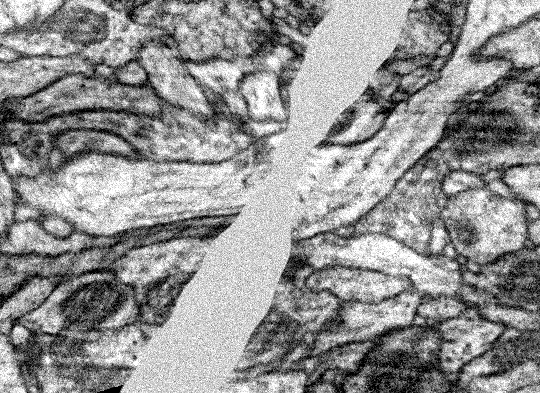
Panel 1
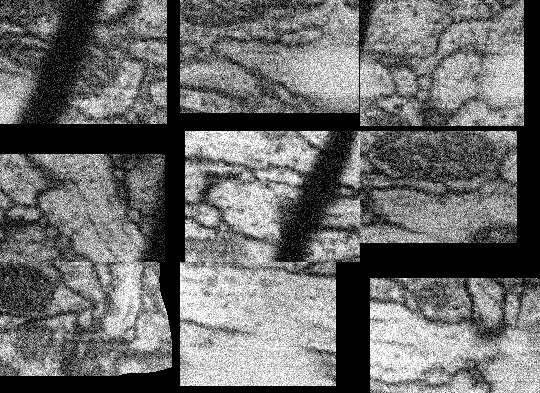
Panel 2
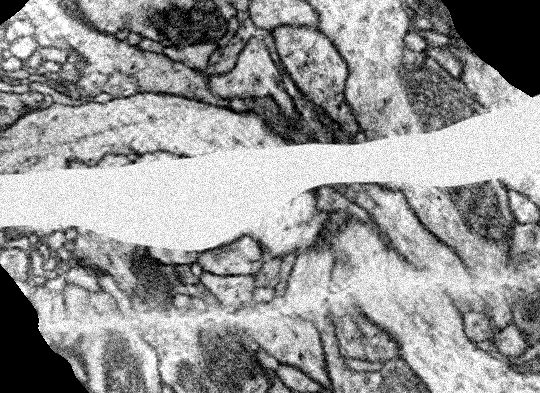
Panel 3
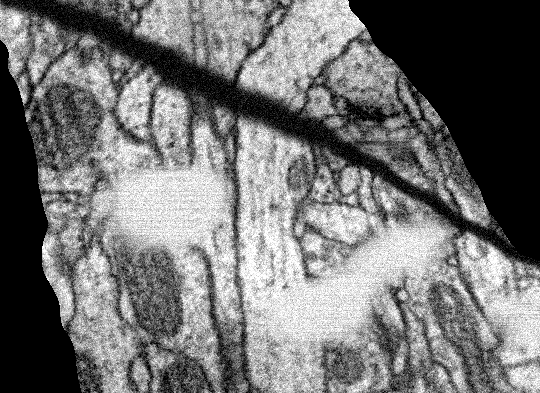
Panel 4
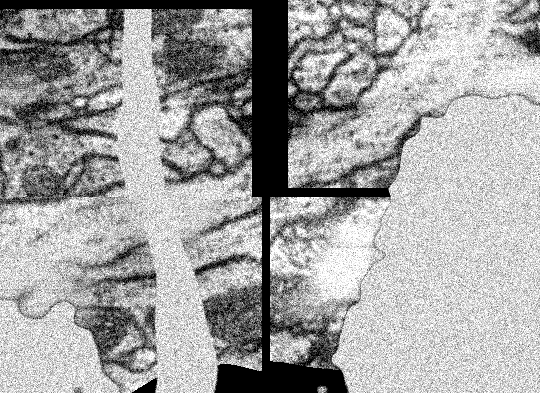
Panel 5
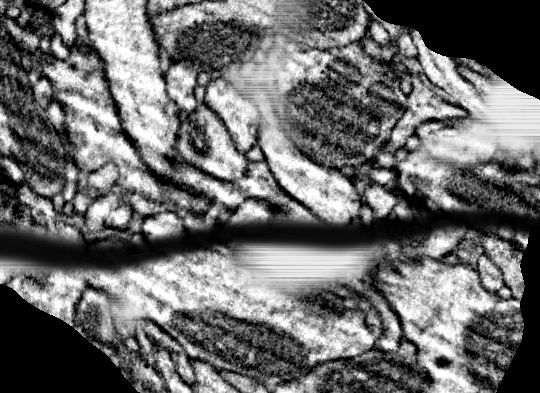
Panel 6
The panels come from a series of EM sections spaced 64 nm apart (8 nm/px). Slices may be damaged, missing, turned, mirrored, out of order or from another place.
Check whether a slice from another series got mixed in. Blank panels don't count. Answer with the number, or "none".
none

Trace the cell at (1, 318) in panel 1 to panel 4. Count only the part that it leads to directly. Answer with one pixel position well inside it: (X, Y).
(164, 288)

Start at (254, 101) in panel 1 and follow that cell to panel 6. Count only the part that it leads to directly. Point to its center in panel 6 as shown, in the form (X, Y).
(241, 118)

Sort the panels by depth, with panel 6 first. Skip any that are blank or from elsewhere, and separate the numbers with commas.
6, 3, 5, 4, 2, 1

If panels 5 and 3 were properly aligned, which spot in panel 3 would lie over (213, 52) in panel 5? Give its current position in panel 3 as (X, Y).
(215, 340)

